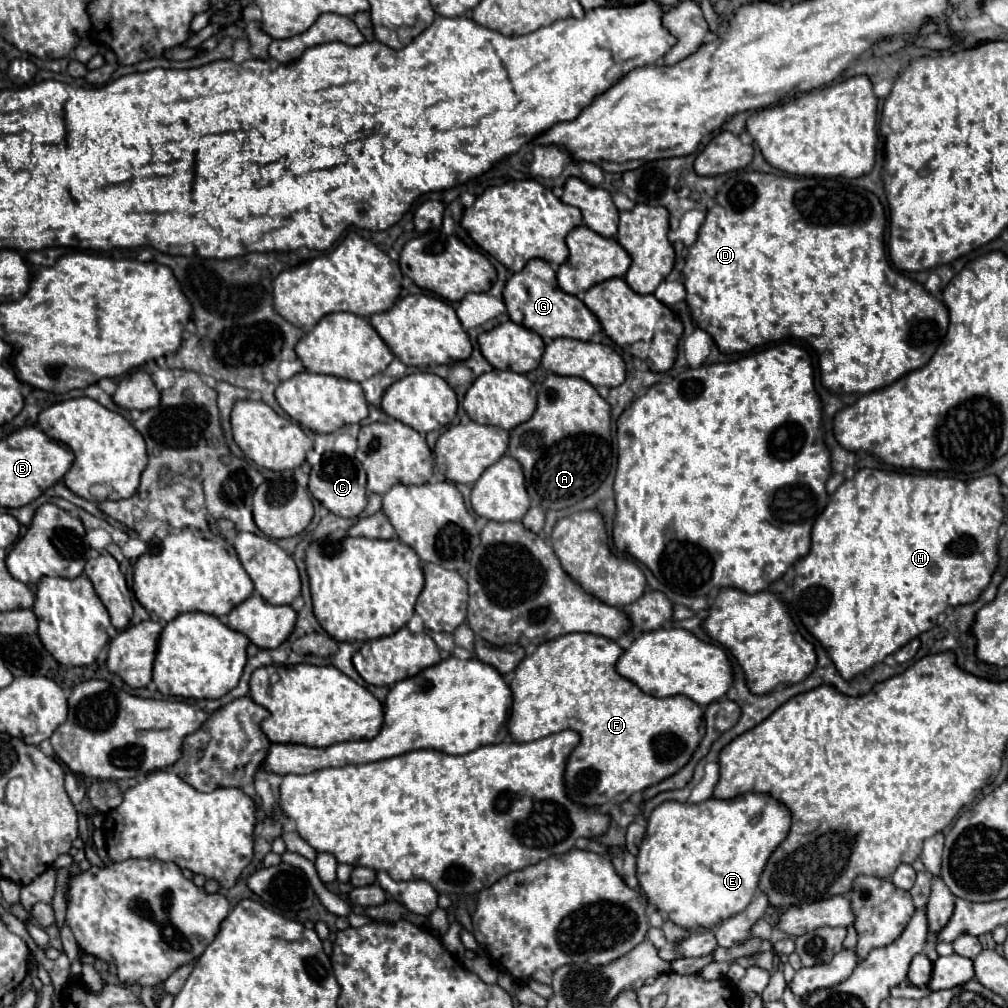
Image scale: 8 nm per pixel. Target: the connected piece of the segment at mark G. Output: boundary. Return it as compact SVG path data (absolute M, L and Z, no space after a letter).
M532 259L530 263L526 263L522 271L514 273L508 279L504 287L504 305L514 323L532 329L542 339L570 337L570 339L588 341L590 337L602 331L596 315L576 295L568 295L558 287L556 271L544 259Z

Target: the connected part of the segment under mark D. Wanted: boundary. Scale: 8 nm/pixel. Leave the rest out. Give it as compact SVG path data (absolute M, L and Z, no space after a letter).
M740 171L734 177L730 177L720 193L716 195L714 205L708 209L708 217L702 223L698 231L696 243L688 249L686 255L686 267L684 267L684 287L686 287L686 303L692 309L692 317L696 319L698 327L704 331L710 331L710 337L716 341L718 349L726 355L732 353L746 353L754 347L766 345L770 341L780 341L786 337L804 339L808 341L818 357L820 357L820 371L822 371L822 383L826 389L830 389L834 395L844 393L870 393L876 389L882 389L902 375L914 371L916 367L926 365L934 351L938 349L940 341L946 335L950 317L946 305L930 295L924 285L918 281L906 277L898 269L894 269L886 257L884 249L884 227L886 227L886 213L880 203L880 199L858 185L848 183L846 179L826 179L826 177L782 177L772 173L756 173L756 171Z

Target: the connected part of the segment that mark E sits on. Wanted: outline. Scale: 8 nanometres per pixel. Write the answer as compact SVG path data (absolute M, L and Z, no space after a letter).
M744 793L734 799L708 799L702 803L680 803L666 801L658 805L646 827L640 853L636 857L636 877L640 889L646 893L648 901L668 913L668 919L680 927L716 927L720 921L742 913L756 889L760 875L776 851L776 847L786 839L792 825L790 809L766 793Z

